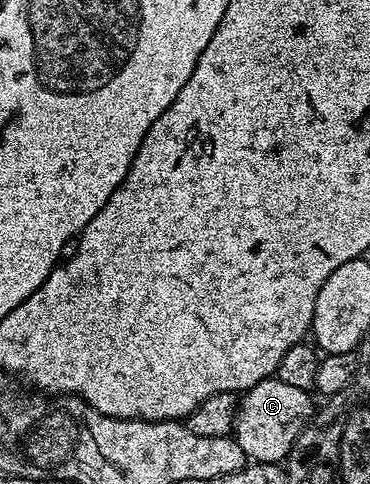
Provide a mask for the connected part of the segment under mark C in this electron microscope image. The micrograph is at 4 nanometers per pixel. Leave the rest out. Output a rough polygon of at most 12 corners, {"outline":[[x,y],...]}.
{"outline":[[269,377],[233,430],[244,458],[282,462],[313,416],[306,389]]}

